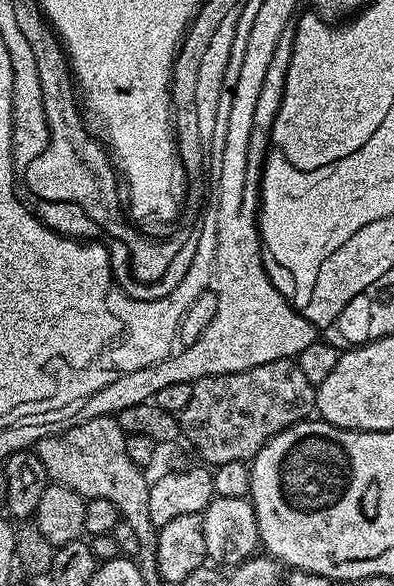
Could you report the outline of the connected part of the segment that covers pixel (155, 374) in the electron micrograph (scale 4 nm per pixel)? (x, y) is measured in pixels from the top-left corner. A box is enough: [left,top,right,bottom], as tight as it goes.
[53,135,318,435]

